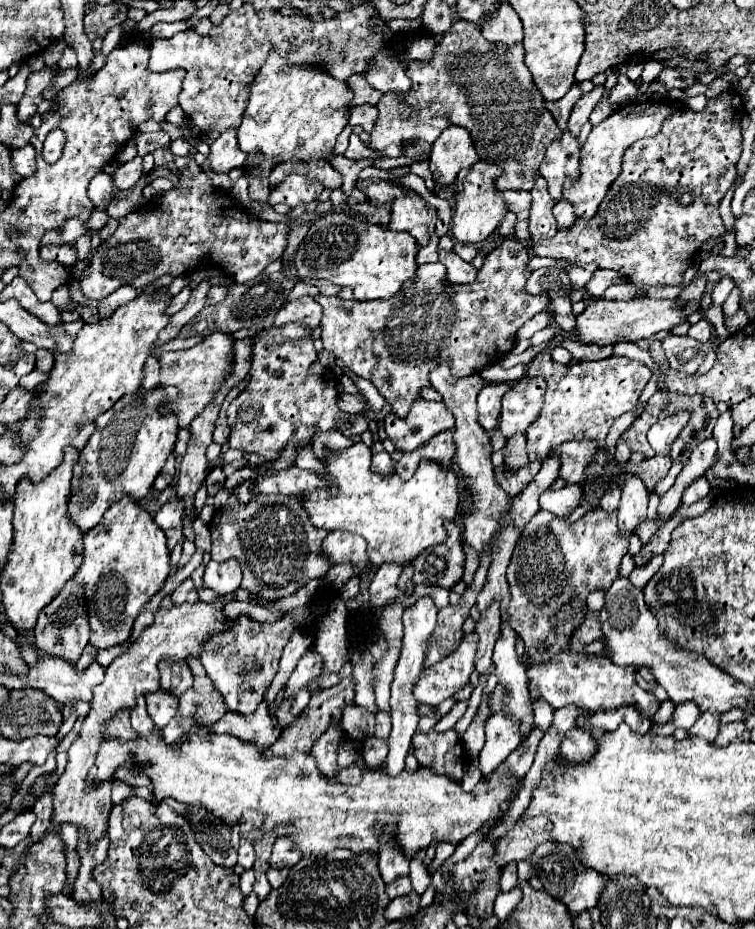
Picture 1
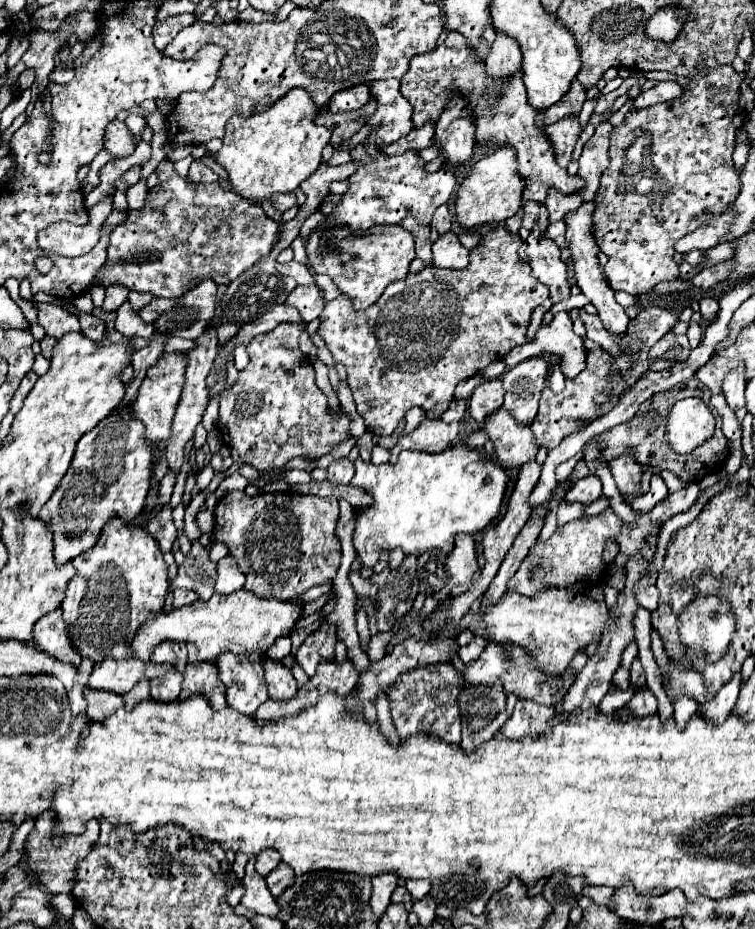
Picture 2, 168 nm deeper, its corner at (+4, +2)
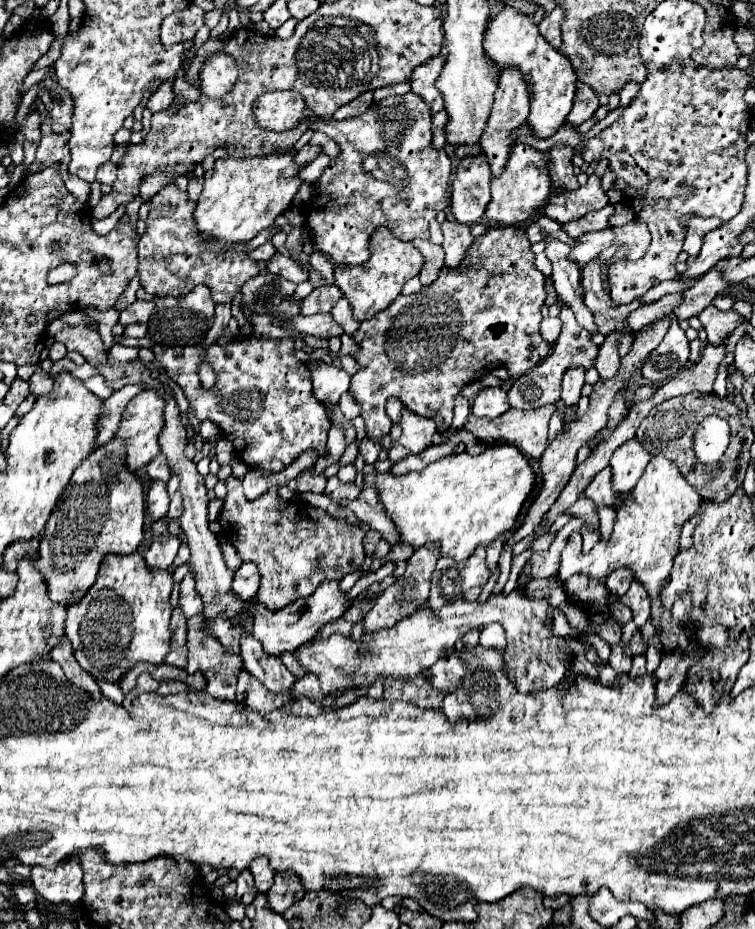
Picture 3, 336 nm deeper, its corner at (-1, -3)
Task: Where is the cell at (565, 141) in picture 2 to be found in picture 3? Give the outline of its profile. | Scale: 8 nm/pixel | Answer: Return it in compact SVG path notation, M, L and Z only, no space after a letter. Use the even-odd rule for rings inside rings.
M552 146L546 152L552 186L566 188L566 190L578 188L578 180L572 172L572 154L574 154L572 146Z

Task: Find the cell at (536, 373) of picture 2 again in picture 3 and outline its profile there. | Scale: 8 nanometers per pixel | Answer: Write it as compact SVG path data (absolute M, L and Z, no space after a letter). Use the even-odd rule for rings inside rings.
M560 300L560 320L562 320L562 334L560 334L560 340L556 342L552 354L548 358L544 358L536 368L532 368L530 372L526 372L524 376L516 378L512 388L508 390L508 400L510 400L510 406L512 408L518 408L518 410L532 410L532 408L540 408L540 406L546 406L546 404L554 404L560 400L560 382L562 382L562 374L564 370L572 368L572 366L582 366L582 368L590 368L594 366L594 358L598 354L598 346L592 344L590 340L590 334L578 326L576 318L574 318L574 312Z

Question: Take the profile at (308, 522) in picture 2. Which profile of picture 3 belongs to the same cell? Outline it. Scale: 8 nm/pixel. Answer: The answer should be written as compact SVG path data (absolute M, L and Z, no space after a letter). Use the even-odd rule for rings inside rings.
M228 478L224 508L220 512L220 526L224 538L238 550L238 556L246 562L254 562L260 570L260 600L266 608L278 610L292 604L298 598L310 596L324 580L340 580L348 572L360 570L364 562L362 538L364 530L346 520L332 518L326 510L308 506L304 502L284 502L278 498L276 490L266 492L256 500L248 500L242 492L242 480ZM288 508L302 510L300 520L284 516ZM306 516L306 522L304 518ZM310 516L310 518L308 518ZM306 524L310 524L306 528Z

